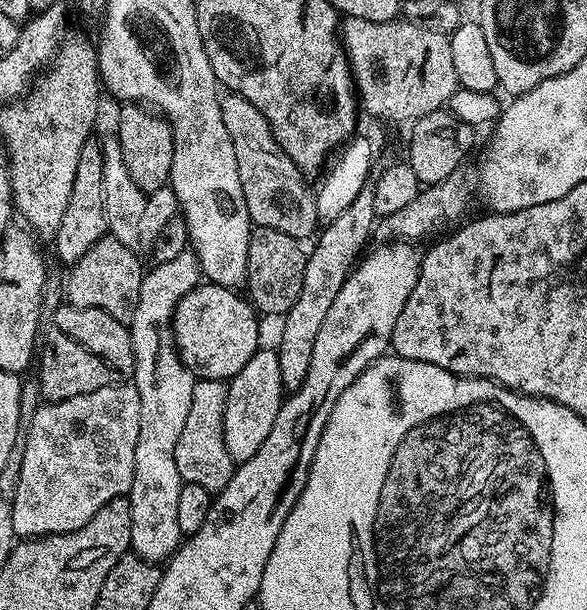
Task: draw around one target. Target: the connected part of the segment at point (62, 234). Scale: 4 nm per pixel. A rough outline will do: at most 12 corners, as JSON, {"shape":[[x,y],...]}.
{"shape":[[81,145],[53,240],[64,265],[107,234],[103,148]]}

